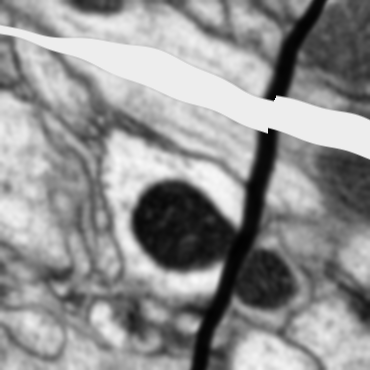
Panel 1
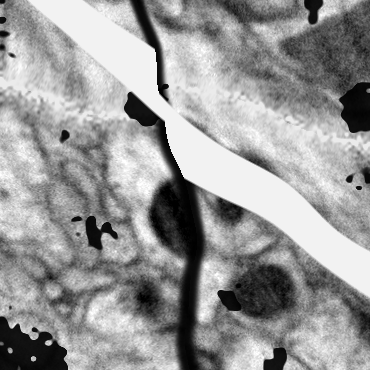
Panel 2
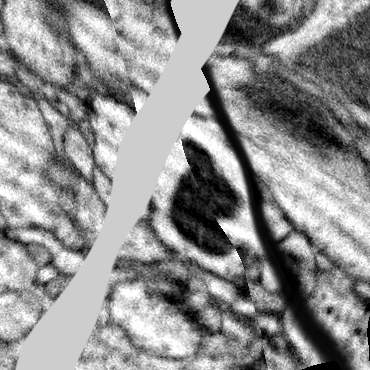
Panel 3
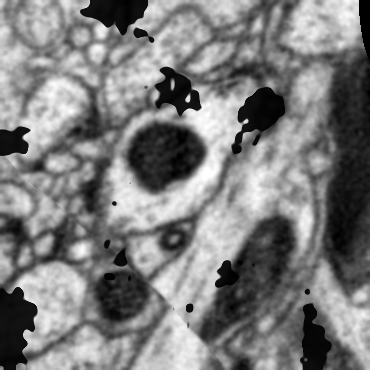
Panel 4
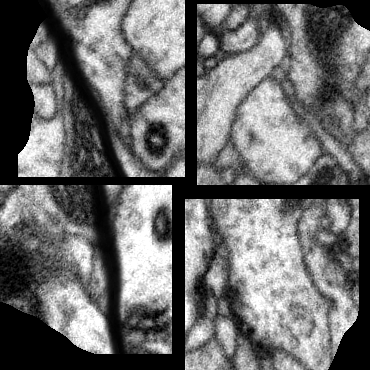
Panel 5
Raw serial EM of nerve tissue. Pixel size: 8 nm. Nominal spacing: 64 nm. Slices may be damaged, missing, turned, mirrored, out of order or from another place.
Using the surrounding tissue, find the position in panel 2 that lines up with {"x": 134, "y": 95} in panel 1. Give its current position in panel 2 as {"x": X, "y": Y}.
{"x": 117, "y": 92}

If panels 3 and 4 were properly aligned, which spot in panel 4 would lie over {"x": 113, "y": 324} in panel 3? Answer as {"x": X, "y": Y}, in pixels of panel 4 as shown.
{"x": 47, "y": 76}

